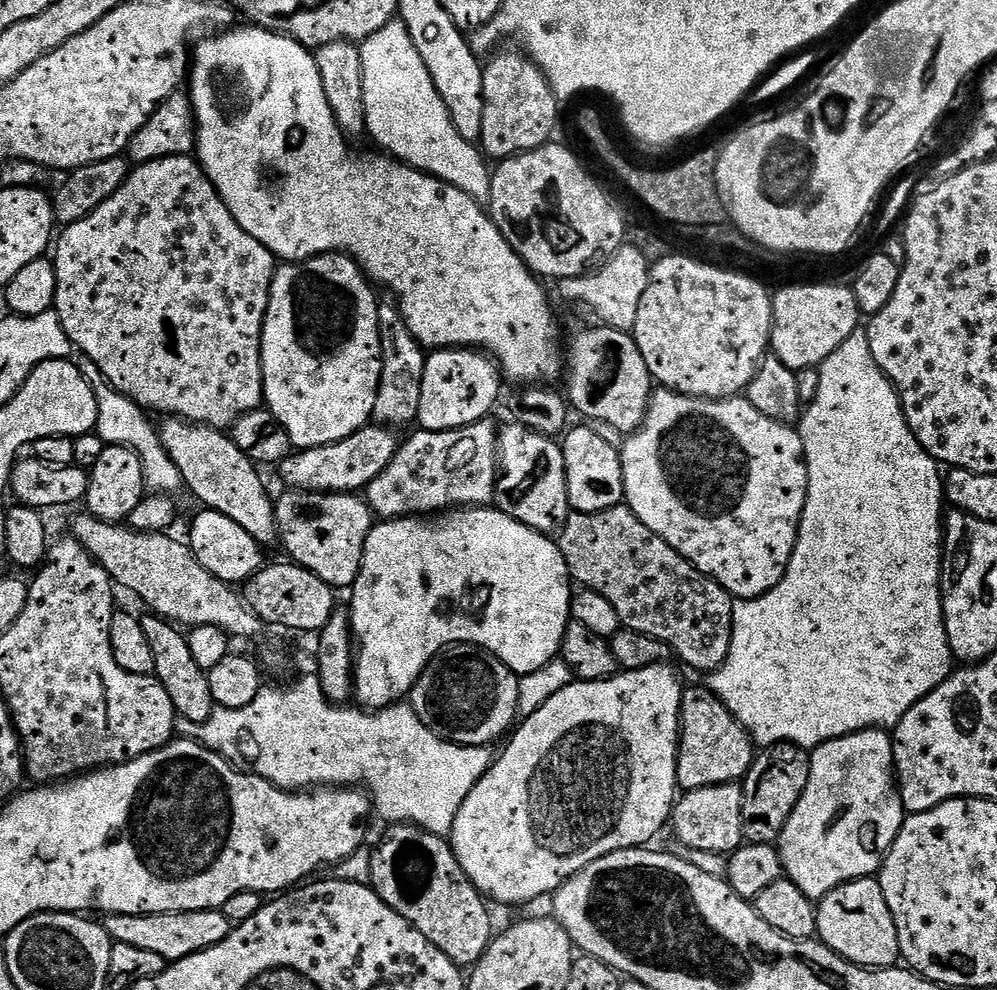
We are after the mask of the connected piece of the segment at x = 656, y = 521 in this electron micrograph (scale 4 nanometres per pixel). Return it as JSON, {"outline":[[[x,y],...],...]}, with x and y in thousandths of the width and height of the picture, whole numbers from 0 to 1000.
{"outline":[[[662,392],[654,397],[646,429],[627,444],[630,445],[622,453],[626,505],[634,518],[645,529],[652,531],[652,535],[656,535],[660,543],[664,543],[673,554],[680,556],[680,560],[691,566],[703,580],[719,586],[738,606],[755,606],[780,592],[780,588],[784,588],[798,551],[802,520],[806,517],[810,498],[810,472],[806,469],[804,442],[797,431],[781,428],[776,422],[768,422],[768,418],[756,414],[756,410],[752,410],[752,406],[745,399],[732,400],[728,404],[705,404],[674,396],[670,392]]]}

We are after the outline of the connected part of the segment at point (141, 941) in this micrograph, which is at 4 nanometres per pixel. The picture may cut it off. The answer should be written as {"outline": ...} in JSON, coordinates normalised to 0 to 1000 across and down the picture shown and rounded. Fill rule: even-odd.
{"outline":[[[215,917],[194,921],[163,921],[153,925],[108,923],[103,926],[102,932],[115,953],[138,956],[138,960],[151,960],[153,964],[162,964],[162,968],[170,972],[182,970],[191,964],[199,964],[211,956],[219,956],[235,936],[234,930],[230,929],[224,920]]]}

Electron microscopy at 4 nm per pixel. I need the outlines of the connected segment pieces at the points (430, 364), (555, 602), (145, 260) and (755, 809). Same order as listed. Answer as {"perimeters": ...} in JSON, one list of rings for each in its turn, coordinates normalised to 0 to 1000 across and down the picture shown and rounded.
{"perimeters":[[[[443,352],[434,355],[425,365],[423,403],[417,423],[426,436],[446,436],[466,432],[492,421],[493,411],[502,400],[504,377],[496,364],[481,354]]],[[[486,511],[446,515],[440,519],[430,520],[428,523],[406,521],[403,525],[386,525],[378,528],[367,543],[363,572],[359,584],[353,589],[351,601],[353,601],[353,614],[351,613],[353,641],[356,654],[359,656],[355,663],[355,707],[362,716],[380,717],[388,715],[390,711],[404,708],[417,692],[417,687],[423,681],[425,674],[441,660],[443,655],[454,651],[476,651],[486,659],[492,659],[513,679],[522,683],[530,683],[533,679],[547,675],[553,667],[563,662],[566,641],[574,621],[576,590],[570,581],[568,564],[564,560],[562,551],[553,540],[537,537],[532,531],[512,523],[496,511]]],[[[168,158],[149,166],[133,169],[123,188],[98,212],[86,220],[67,227],[59,235],[54,246],[56,259],[56,306],[54,313],[62,325],[62,333],[71,341],[73,348],[89,360],[91,371],[98,373],[109,388],[135,408],[153,417],[165,416],[169,422],[180,422],[191,428],[206,428],[218,434],[232,433],[233,428],[243,418],[253,416],[265,408],[265,379],[261,365],[261,338],[265,332],[265,318],[269,312],[269,302],[273,292],[273,282],[279,270],[274,259],[263,244],[259,244],[231,216],[227,204],[219,195],[211,180],[193,158]]],[[[775,752],[755,767],[744,795],[744,842],[752,853],[778,853],[812,786],[814,765],[798,752]]]]}

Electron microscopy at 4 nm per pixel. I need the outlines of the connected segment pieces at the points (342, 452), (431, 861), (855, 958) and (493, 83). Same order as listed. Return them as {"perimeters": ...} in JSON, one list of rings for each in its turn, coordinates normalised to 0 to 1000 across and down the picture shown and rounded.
{"perimeters":[[[[388,430],[360,432],[355,438],[351,438],[334,448],[294,456],[292,461],[288,461],[279,470],[279,477],[281,477],[282,483],[289,488],[286,490],[290,494],[299,497],[347,497],[357,499],[368,494],[369,489],[375,487],[375,483],[379,483],[379,479],[383,479],[383,475],[387,475],[387,471],[391,471],[399,452],[397,440],[398,437]]],[[[399,832],[388,838],[389,845],[371,861],[371,895],[380,901],[387,915],[391,915],[391,919],[407,927],[407,931],[411,931],[411,935],[415,935],[419,943],[427,943],[427,947],[435,952],[435,956],[439,956],[443,964],[447,964],[447,968],[462,976],[476,976],[495,948],[493,925],[489,922],[490,914],[486,906],[473,894],[471,887],[467,887],[452,852],[444,844],[436,844],[424,836],[418,836],[416,832]]],[[[879,887],[854,889],[832,899],[832,903],[828,903],[826,908],[821,910],[818,918],[818,945],[834,962],[840,962],[845,969],[859,974],[862,978],[893,978],[904,969],[901,939],[897,935],[893,915],[889,915],[885,895]]],[[[498,52],[492,58],[494,61],[485,65],[485,110],[483,111],[483,135],[479,145],[486,159],[497,164],[546,148],[555,140],[554,132],[557,131],[558,120],[562,117],[563,106],[558,100],[558,94],[554,92],[552,83],[544,75],[544,71],[525,52],[517,52]]]]}

